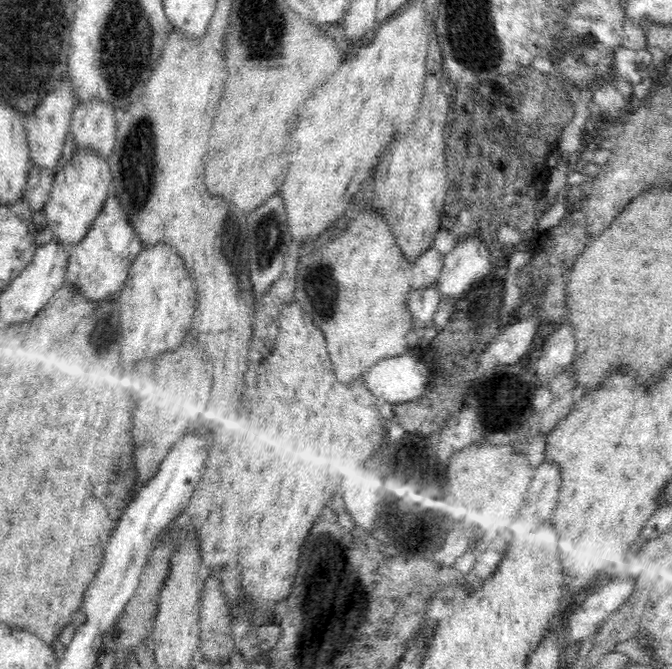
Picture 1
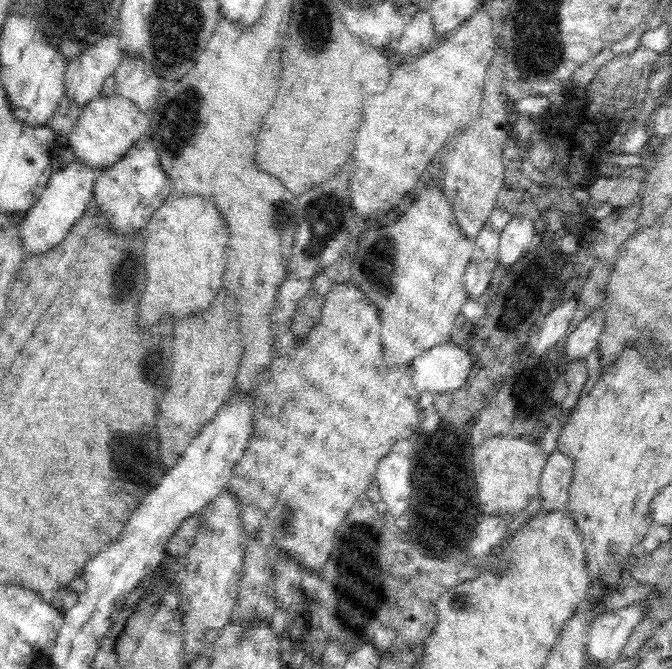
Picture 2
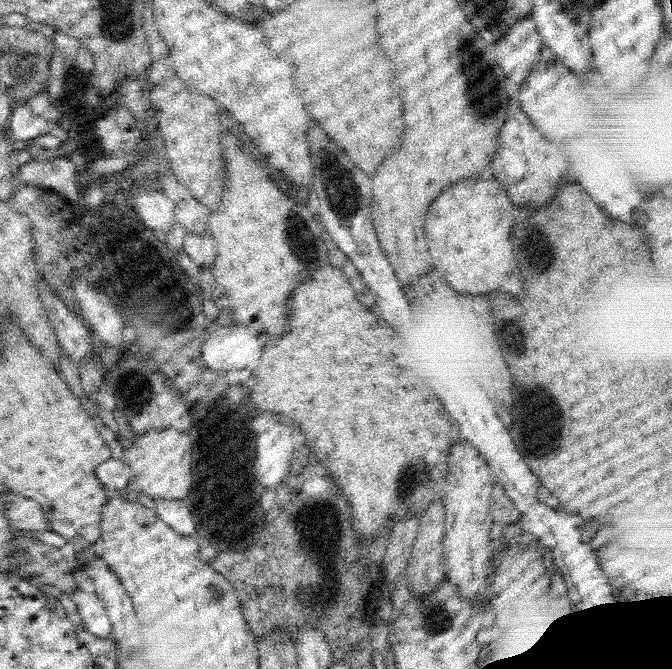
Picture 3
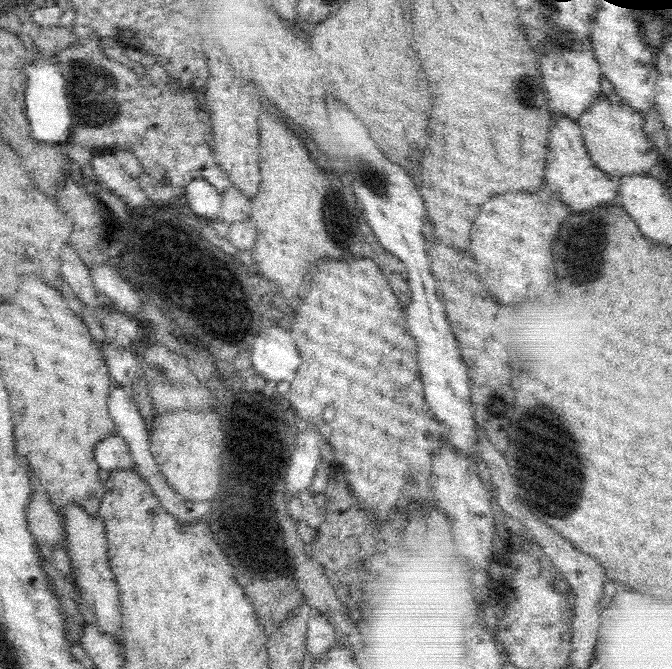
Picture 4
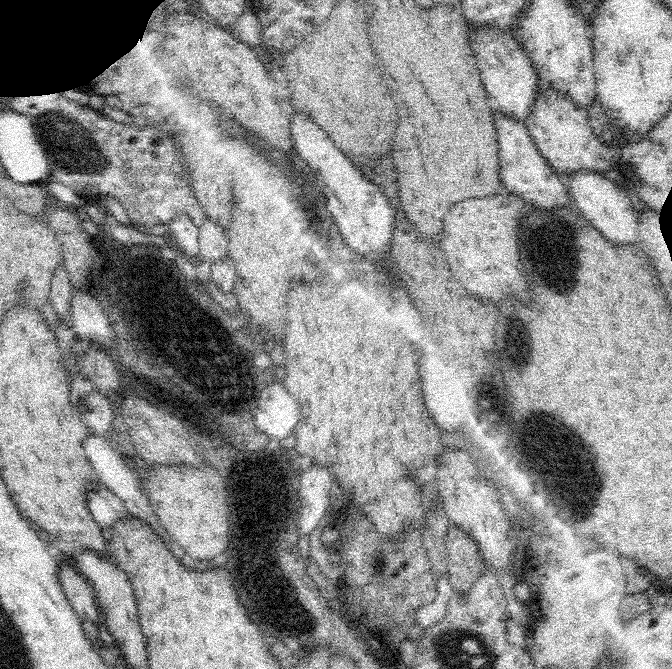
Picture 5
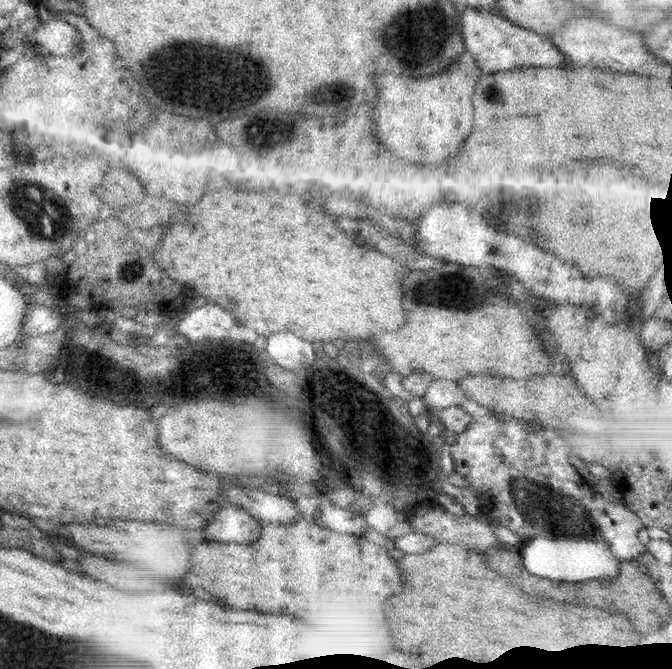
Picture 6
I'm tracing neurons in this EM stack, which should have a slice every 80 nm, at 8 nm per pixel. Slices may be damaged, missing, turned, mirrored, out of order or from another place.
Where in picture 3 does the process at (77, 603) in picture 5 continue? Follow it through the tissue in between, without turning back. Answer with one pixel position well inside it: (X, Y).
(25, 516)

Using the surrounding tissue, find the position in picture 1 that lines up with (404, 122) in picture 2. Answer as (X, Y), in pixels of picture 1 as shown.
(353, 100)

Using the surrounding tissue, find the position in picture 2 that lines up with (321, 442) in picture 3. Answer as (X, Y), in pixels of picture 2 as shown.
(358, 471)

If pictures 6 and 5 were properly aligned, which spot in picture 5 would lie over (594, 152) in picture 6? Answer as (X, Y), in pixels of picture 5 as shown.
(402, 94)

